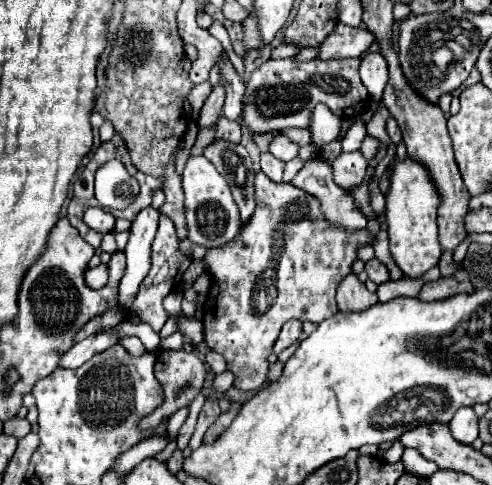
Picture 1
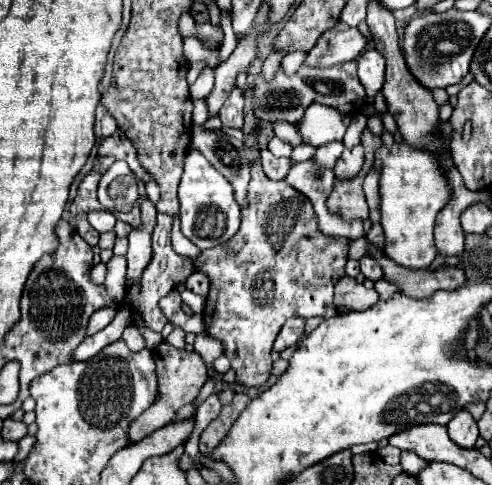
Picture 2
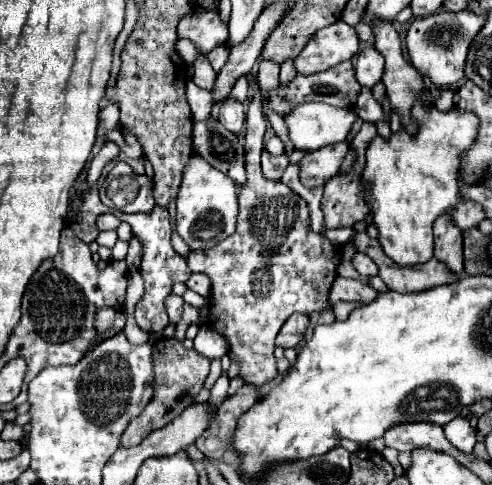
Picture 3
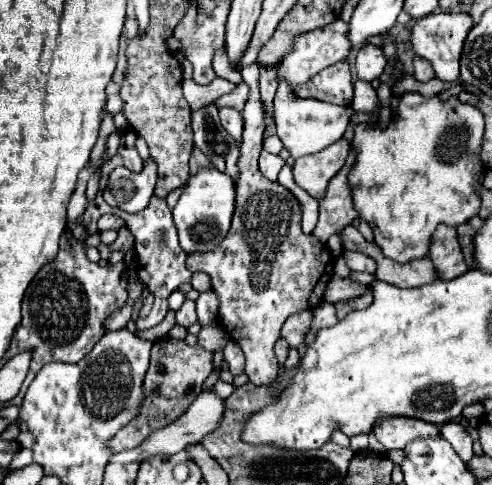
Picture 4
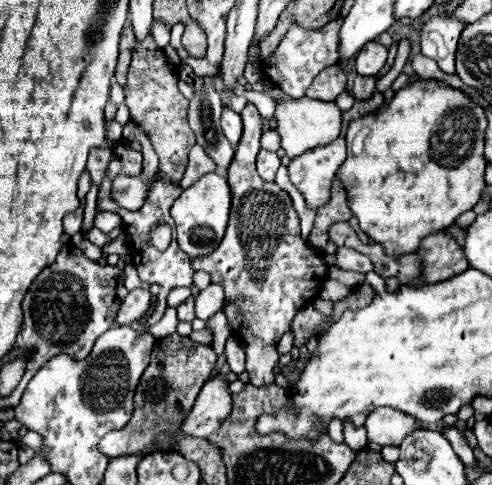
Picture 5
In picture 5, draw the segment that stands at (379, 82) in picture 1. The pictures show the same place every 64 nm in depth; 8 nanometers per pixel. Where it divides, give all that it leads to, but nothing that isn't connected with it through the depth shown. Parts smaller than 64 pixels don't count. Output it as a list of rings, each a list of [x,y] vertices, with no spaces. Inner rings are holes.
[[[370,40],[364,44],[364,48],[356,56],[356,72],[362,76],[378,76],[382,66],[386,64],[388,50],[378,44],[376,40]]]

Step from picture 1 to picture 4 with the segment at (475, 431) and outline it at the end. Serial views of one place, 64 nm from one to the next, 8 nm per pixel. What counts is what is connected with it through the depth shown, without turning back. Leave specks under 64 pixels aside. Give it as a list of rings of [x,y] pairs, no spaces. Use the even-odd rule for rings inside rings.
[[[448,422],[448,424],[444,424],[442,436],[452,444],[452,448],[456,450],[456,454],[458,454],[464,462],[466,462],[466,460],[472,460],[473,439],[458,422]]]

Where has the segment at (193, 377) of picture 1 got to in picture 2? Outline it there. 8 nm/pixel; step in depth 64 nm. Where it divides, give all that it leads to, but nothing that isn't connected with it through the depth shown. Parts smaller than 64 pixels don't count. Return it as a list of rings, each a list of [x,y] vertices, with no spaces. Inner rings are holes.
[[[160,342],[152,352],[156,352],[154,356],[158,360],[158,398],[156,398],[156,402],[144,414],[140,414],[130,424],[130,430],[128,430],[130,444],[136,444],[138,440],[146,438],[150,432],[154,432],[154,430],[166,426],[168,422],[172,422],[174,416],[176,416],[176,412],[182,406],[186,406],[192,400],[196,400],[202,384],[208,380],[208,368],[206,368],[204,360],[196,352],[186,352],[182,348],[174,348],[168,342]]]

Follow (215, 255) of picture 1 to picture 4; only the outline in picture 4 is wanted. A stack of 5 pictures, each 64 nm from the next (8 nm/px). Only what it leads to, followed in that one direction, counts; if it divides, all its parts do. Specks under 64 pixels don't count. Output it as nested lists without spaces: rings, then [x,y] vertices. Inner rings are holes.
[[[258,62],[242,68],[242,78],[250,88],[250,98],[246,102],[246,108],[242,110],[244,134],[238,158],[240,176],[236,178],[236,210],[232,216],[230,232],[214,252],[204,252],[204,254],[196,252],[196,256],[188,256],[186,262],[192,272],[206,272],[212,278],[212,288],[220,296],[218,318],[226,328],[228,336],[242,348],[246,356],[246,374],[254,386],[272,384],[276,380],[280,364],[274,354],[274,344],[280,338],[282,326],[288,320],[288,316],[302,310],[310,310],[322,302],[322,294],[328,284],[328,278],[332,276],[332,262],[334,262],[332,254],[324,244],[320,244],[314,236],[302,234],[300,206],[296,204],[296,198],[278,182],[270,182],[264,180],[264,176],[260,176],[258,154],[262,150],[262,140],[264,140],[264,112],[260,102],[259,76]],[[250,244],[262,244],[262,252],[252,250]]]

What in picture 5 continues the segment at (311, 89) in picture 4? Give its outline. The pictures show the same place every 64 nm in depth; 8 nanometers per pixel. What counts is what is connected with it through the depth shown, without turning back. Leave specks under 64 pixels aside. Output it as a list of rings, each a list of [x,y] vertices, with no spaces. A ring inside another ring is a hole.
[[[338,64],[324,68],[316,80],[312,82],[312,88],[308,88],[308,98],[332,102],[338,94],[346,92],[346,74],[340,70]]]

